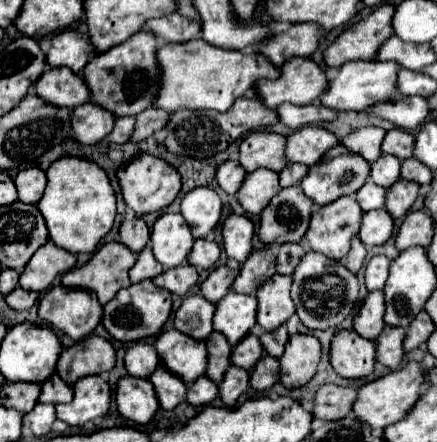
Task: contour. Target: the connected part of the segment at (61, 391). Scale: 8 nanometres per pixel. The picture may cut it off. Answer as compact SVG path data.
M50 376L50 380L46 380L42 384L42 392L40 392L40 398L38 402L52 402L52 404L58 404L58 402L70 402L74 396L72 388L58 376Z

